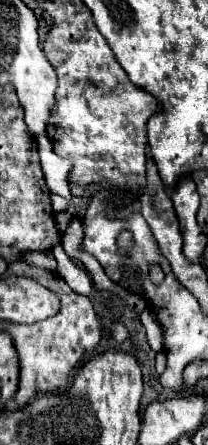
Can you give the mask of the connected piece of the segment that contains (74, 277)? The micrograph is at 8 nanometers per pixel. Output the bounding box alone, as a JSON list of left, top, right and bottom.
[53,244,92,296]

